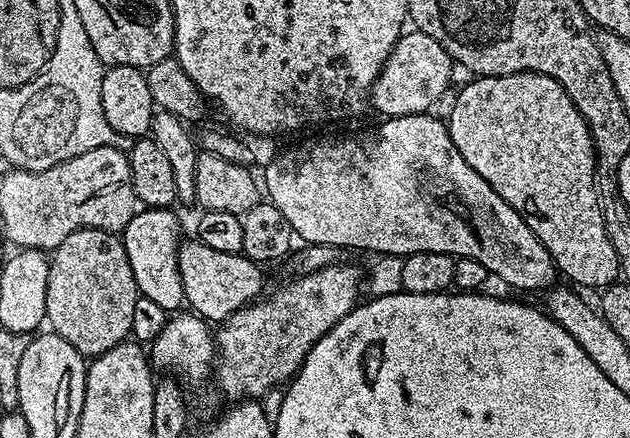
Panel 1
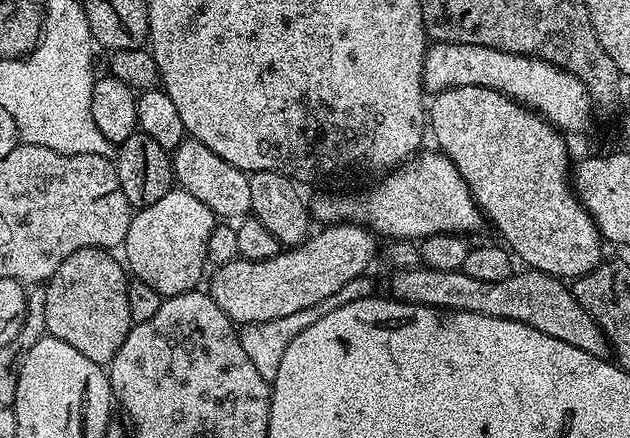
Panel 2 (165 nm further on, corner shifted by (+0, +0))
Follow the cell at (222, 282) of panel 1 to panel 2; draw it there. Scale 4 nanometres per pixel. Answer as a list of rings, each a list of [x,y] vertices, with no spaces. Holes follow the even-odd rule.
[[[347,222],[342,224],[329,224],[319,229],[321,232],[313,231],[311,235],[301,241],[300,244],[295,246],[285,247],[274,258],[266,258],[265,260],[235,260],[234,262],[226,262],[219,265],[215,269],[216,272],[206,284],[206,291],[209,296],[212,297],[214,302],[218,302],[218,310],[222,310],[222,314],[226,314],[232,319],[232,323],[237,326],[243,326],[246,324],[253,324],[254,322],[266,322],[267,320],[273,320],[274,318],[286,318],[286,314],[295,314],[298,310],[306,310],[306,306],[314,306],[314,302],[322,302],[322,298],[330,298],[330,294],[338,294],[338,290],[342,290],[342,286],[346,286],[346,282],[350,282],[354,278],[365,275],[369,271],[368,267],[371,266],[372,260],[377,259],[378,256],[378,243],[376,244],[377,237],[373,235],[367,228],[363,228],[361,224],[349,224]]]

